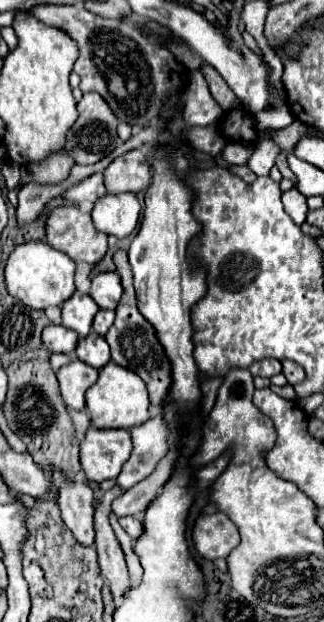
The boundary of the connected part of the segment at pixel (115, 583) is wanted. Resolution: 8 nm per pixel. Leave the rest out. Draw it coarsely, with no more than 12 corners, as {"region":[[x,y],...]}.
{"region":[[125,490],[103,494],[95,510],[95,546],[113,598],[123,598],[131,578],[109,524],[111,502]]}

